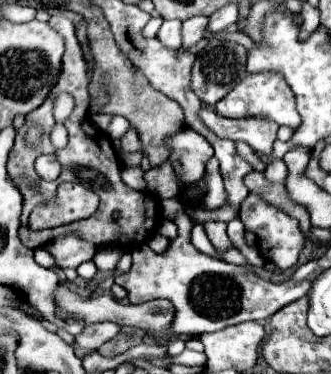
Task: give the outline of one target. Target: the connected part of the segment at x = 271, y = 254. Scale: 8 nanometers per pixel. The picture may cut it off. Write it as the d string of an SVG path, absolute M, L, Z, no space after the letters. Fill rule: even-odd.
M249 193L245 197L245 201L241 203L241 221L243 221L245 229L257 237L257 247L265 261L273 261L277 265L277 269L281 269L281 271L297 265L299 253L307 243L307 235L301 231L301 227L295 219L287 217L277 207L265 203L259 195Z

